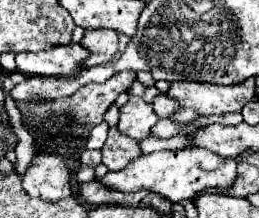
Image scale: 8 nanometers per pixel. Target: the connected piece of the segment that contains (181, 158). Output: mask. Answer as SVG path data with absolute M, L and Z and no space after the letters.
M186 148L186 150L162 150L152 154L142 154L130 168L120 172L106 172L102 178L96 178L100 184L104 184L110 190L118 192L156 192L164 196L170 202L190 200L194 194L206 190L206 188L230 188L236 176L236 160L234 158L222 158L214 152L206 152L204 148Z

